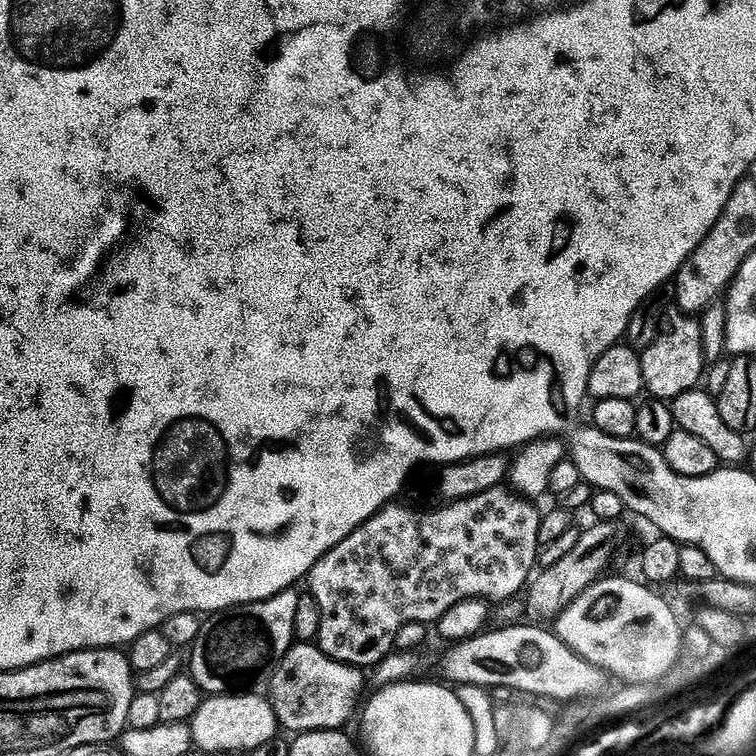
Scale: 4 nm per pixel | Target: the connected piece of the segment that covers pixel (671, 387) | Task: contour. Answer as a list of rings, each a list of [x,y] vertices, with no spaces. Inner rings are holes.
[[[672,310],[665,318],[664,324],[662,320],[662,331],[647,348],[643,349],[640,357],[647,395],[657,400],[671,402],[682,394],[693,391],[706,375],[704,344],[706,337],[701,328],[701,321],[695,315]]]

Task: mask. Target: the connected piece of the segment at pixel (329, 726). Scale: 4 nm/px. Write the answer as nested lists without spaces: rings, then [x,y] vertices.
[[[293,643],[270,676],[270,699],[277,725],[281,729],[289,728],[292,734],[343,729],[343,724],[355,712],[357,715],[360,695],[364,692],[364,676],[361,669],[330,658],[315,643]]]

